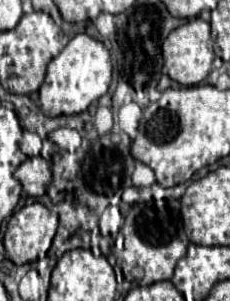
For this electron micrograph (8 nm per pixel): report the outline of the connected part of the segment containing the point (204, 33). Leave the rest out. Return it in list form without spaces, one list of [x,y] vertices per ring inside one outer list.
[[[192,19],[178,29],[174,29],[164,45],[162,45],[162,57],[164,57],[164,67],[168,71],[168,77],[174,79],[180,85],[198,85],[202,83],[210,71],[212,71],[212,61],[214,61],[214,49],[210,45],[210,23],[202,19]]]

